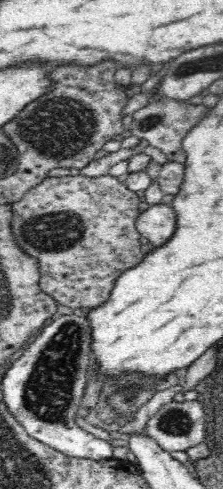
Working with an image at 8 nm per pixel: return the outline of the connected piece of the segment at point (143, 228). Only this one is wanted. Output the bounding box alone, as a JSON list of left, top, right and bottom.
[135,203,177,247]

